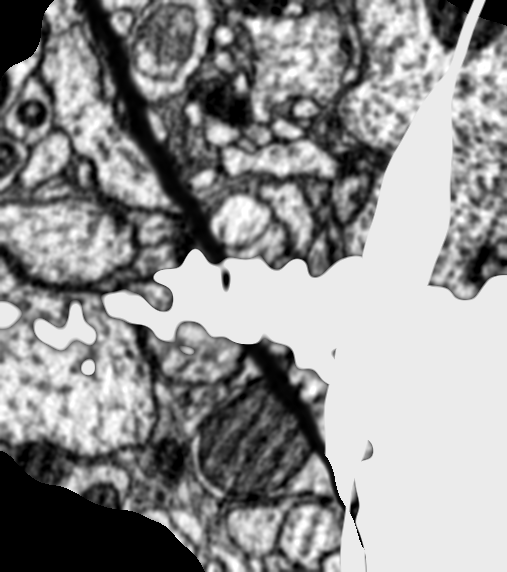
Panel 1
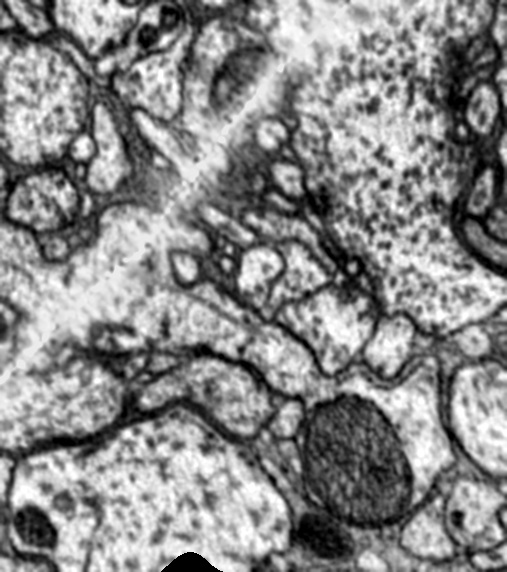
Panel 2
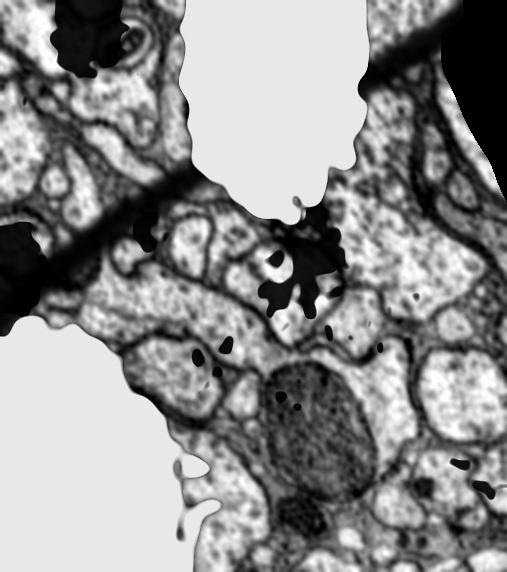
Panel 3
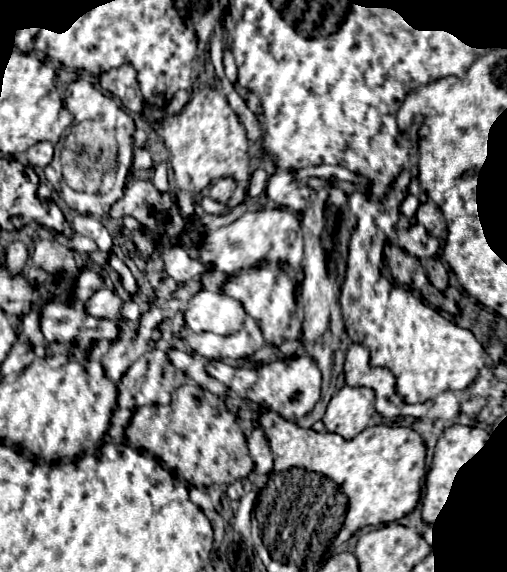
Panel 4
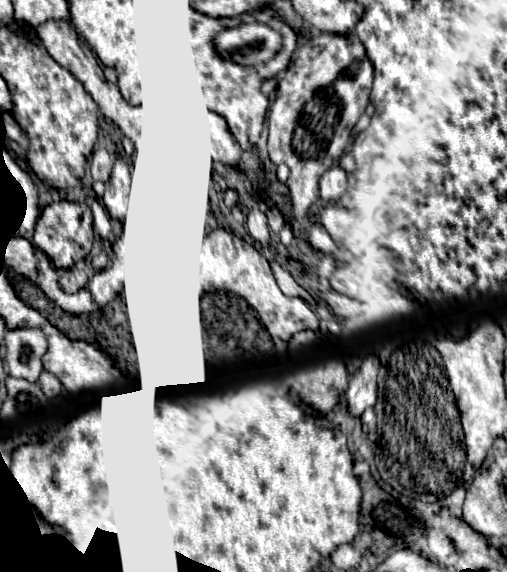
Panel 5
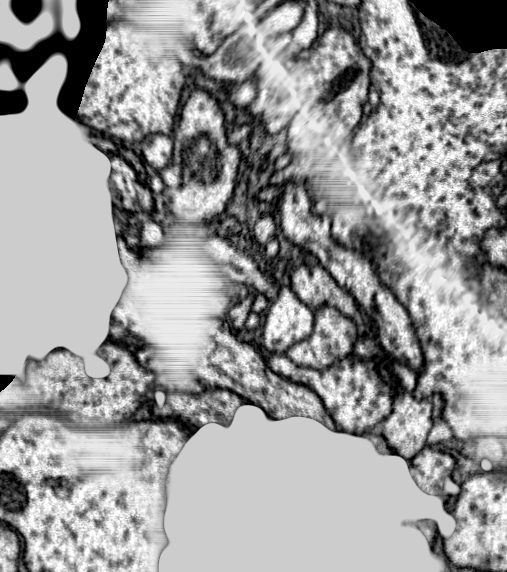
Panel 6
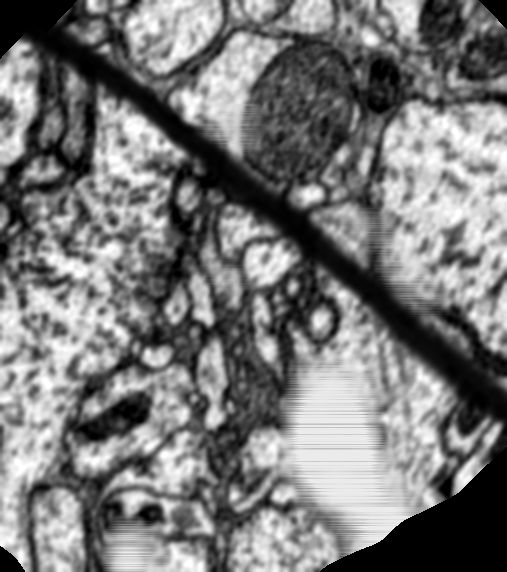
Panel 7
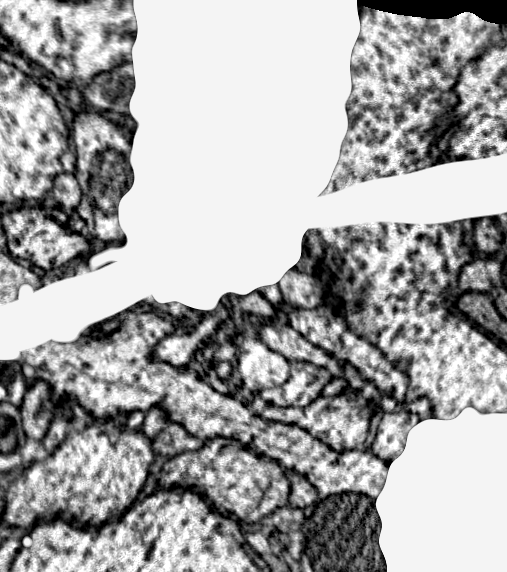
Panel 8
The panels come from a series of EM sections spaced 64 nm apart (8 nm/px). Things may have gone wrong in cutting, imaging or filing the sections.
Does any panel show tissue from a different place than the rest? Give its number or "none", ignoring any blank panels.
none

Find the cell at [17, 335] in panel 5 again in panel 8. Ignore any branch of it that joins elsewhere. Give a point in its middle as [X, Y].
[3, 378]

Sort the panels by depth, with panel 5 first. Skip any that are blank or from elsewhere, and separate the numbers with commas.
5, 3, 2, 7, 6, 8, 1, 4

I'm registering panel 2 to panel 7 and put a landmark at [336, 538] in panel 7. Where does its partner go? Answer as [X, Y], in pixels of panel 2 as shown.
[14, 161]

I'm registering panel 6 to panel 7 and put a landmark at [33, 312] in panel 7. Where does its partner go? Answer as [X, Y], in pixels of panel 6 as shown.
[455, 144]

